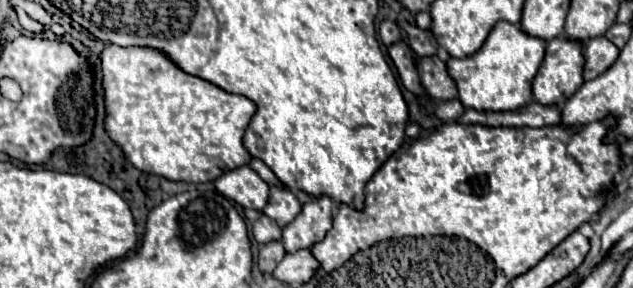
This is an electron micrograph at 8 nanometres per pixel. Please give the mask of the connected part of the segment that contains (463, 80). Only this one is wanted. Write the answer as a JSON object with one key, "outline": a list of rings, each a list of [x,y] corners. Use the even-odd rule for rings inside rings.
{"outline":[[[499,21],[489,33],[483,47],[465,59],[449,59],[449,75],[459,89],[459,99],[465,107],[477,111],[513,111],[525,107],[533,99],[533,79],[545,57],[545,41],[527,35],[509,21]]]}

